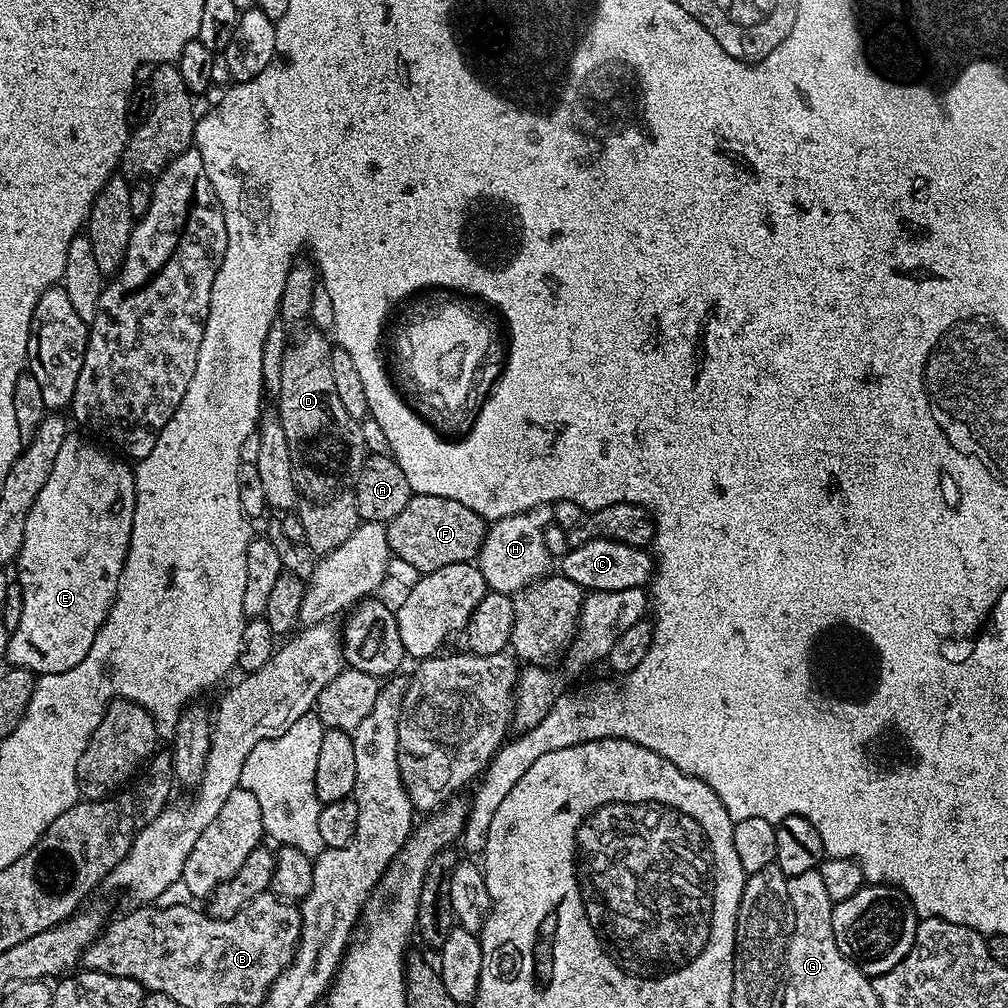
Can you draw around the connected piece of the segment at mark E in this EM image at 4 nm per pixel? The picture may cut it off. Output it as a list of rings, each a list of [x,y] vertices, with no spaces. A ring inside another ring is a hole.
[[[70,434],[62,442],[62,450],[58,450],[58,458],[54,458],[54,470],[50,470],[46,486],[38,490],[38,498],[34,498],[34,506],[30,506],[22,550],[14,561],[14,568],[20,571],[22,618],[18,618],[18,626],[11,629],[6,659],[11,667],[24,668],[37,677],[62,674],[78,666],[78,662],[90,654],[90,646],[94,646],[94,638],[116,600],[124,561],[128,559],[136,505],[136,477],[123,459],[107,456],[91,444],[91,439],[88,440]]]

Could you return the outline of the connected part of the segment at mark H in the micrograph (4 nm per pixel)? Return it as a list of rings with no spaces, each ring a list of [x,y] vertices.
[[[521,514],[519,516],[507,516],[501,520],[493,520],[487,525],[484,541],[480,547],[478,557],[478,567],[485,585],[494,592],[506,592],[515,594],[521,592],[528,584],[533,584],[535,580],[539,580],[549,575],[551,566],[553,567],[554,558],[546,550],[546,540],[544,538],[544,529],[541,521],[535,520],[535,515]]]

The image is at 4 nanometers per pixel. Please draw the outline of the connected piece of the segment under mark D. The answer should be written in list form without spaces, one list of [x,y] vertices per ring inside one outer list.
[[[308,326],[291,337],[282,358],[282,390],[278,397],[278,411],[286,442],[290,442],[290,462],[296,491],[305,501],[327,502],[355,485],[366,459],[366,441],[362,438],[360,421],[350,415],[334,390],[334,377],[330,367],[330,354],[334,344],[325,333]]]

